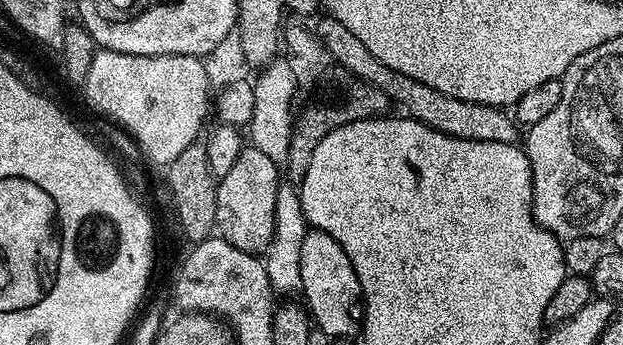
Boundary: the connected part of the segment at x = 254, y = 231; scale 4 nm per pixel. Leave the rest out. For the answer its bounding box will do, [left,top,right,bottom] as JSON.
[216,147,282,254]

